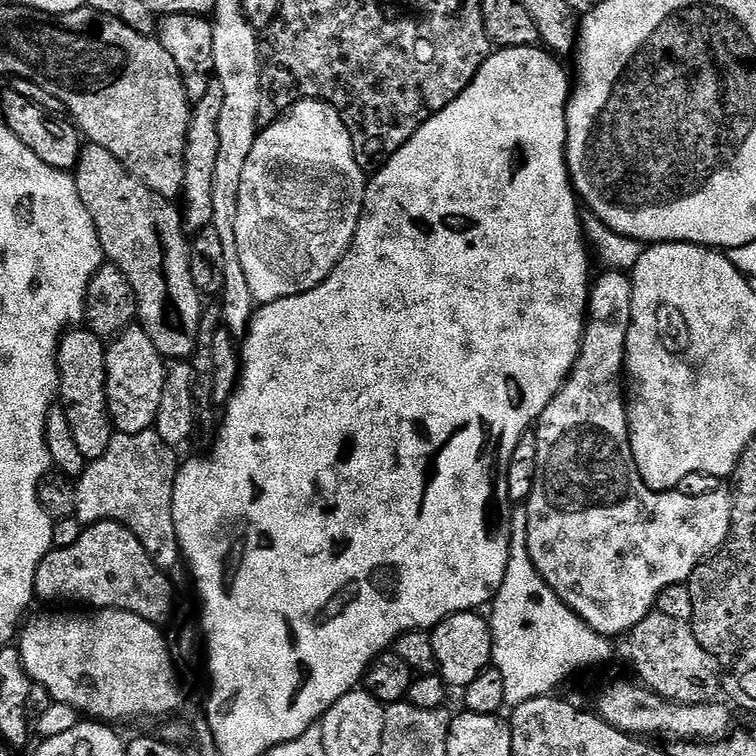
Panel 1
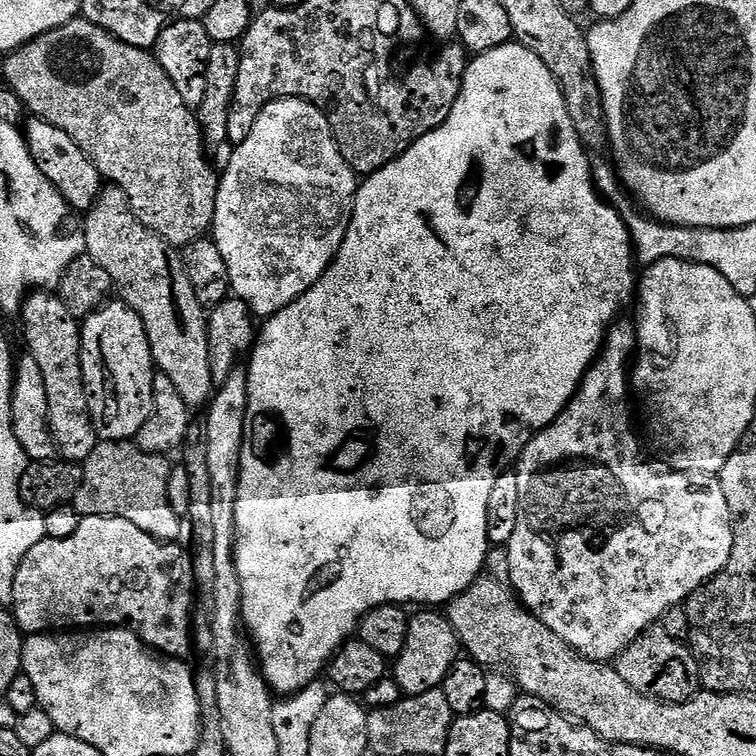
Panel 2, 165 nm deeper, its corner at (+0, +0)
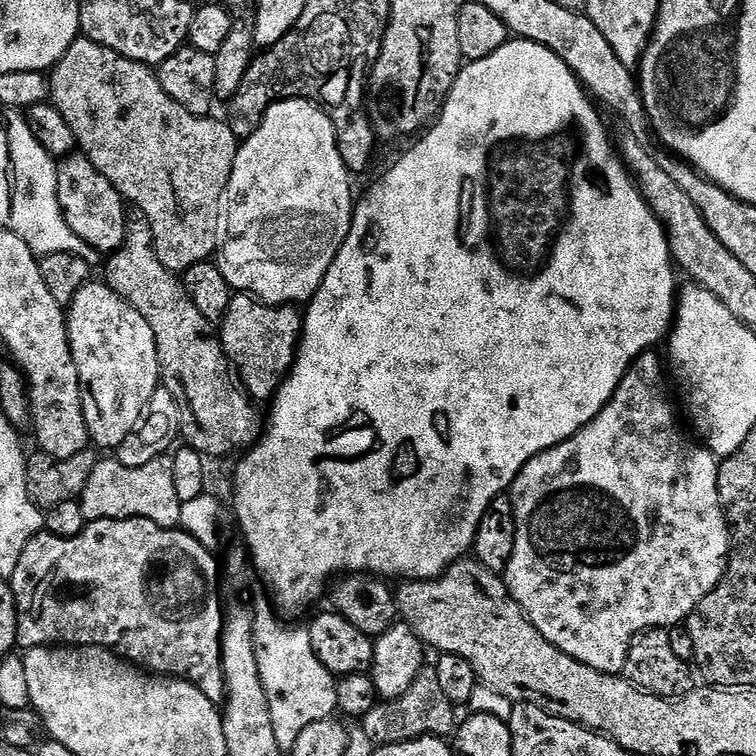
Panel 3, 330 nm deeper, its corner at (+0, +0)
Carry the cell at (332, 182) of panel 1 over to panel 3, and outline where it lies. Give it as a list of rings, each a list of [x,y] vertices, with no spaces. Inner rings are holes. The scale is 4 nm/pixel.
[[[299,98],[278,100],[268,107],[268,111],[264,113],[262,122],[258,126],[258,130],[254,130],[254,134],[237,147],[232,173],[224,191],[222,228],[226,235],[218,248],[218,263],[222,270],[222,278],[226,278],[226,282],[237,293],[254,296],[256,299],[264,301],[265,304],[300,306],[311,300],[313,294],[322,286],[322,282],[326,278],[326,270],[330,270],[338,250],[346,242],[346,234],[350,234],[352,209],[354,207],[351,179],[353,180],[353,177],[342,162],[342,154],[338,150],[336,128],[332,125],[332,117],[323,107],[317,106],[313,101]]]

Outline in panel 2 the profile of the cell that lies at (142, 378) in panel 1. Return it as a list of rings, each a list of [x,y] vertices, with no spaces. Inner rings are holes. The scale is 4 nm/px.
[[[109,302],[97,312],[91,312],[80,330],[80,361],[88,395],[88,409],[92,423],[96,425],[97,437],[101,441],[131,441],[140,433],[142,426],[146,426],[154,410],[154,382],[158,375],[143,318],[123,302]]]

